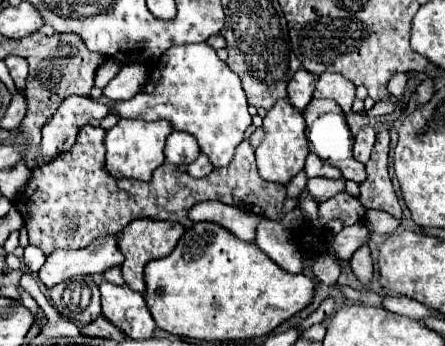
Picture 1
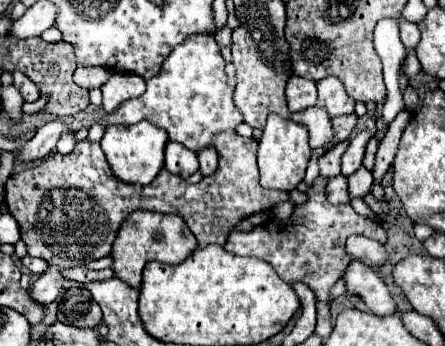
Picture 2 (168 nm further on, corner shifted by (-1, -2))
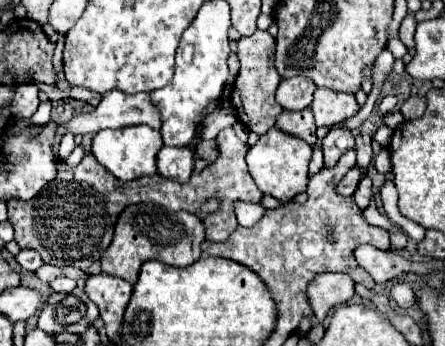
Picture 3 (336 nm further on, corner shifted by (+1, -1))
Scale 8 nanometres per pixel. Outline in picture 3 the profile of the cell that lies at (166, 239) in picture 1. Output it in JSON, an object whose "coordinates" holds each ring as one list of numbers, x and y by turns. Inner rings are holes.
{"coordinates":[[132,204,126,206,118,216,112,244,100,258,102,272,124,278,130,284,134,284,138,280,140,266,148,260,158,260,176,268,186,268,194,264,202,256,200,250,202,242,204,242,204,224,198,216,184,210,180,212,166,210,156,204]]}

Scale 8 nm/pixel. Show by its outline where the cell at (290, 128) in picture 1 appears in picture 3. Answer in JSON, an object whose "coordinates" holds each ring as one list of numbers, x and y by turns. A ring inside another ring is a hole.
{"coordinates":[[276,126,270,128,266,134,260,136,258,144,254,144,246,154,248,172,254,178,256,186,264,192,274,196,280,202,292,202,294,196,306,192,308,186,308,164,310,164,312,148,294,136,280,132]]}

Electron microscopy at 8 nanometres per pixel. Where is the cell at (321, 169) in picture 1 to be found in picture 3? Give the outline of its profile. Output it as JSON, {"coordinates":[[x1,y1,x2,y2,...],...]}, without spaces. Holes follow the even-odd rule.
{"coordinates":[[332,128,326,138,322,140,322,150,324,150,324,166,332,168,340,160,340,156,354,148,354,136,346,128]]}

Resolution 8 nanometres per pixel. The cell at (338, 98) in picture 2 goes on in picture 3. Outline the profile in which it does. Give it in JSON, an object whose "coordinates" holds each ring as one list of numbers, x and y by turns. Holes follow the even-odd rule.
{"coordinates":[[318,88,314,92,314,102,310,108,314,112,316,126,340,124,360,110,354,94,332,92,328,88]]}

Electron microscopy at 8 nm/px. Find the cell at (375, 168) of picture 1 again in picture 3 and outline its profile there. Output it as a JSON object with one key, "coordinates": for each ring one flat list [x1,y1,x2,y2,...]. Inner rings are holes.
{"coordinates":[[358,134,354,150,356,150,356,156,358,156,360,168,366,168,372,160,372,138,368,134]]}

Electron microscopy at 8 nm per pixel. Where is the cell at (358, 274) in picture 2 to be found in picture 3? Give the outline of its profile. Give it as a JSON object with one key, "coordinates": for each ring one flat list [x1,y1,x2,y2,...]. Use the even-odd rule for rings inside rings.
{"coordinates":[[344,274,316,276,306,288,306,298,318,322,324,322,330,308,344,304,354,296,354,280]]}

